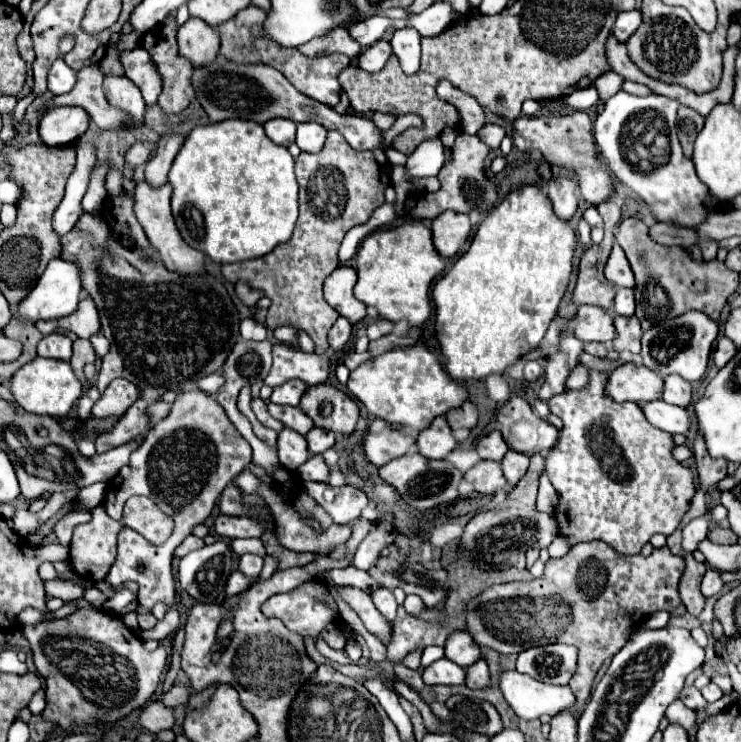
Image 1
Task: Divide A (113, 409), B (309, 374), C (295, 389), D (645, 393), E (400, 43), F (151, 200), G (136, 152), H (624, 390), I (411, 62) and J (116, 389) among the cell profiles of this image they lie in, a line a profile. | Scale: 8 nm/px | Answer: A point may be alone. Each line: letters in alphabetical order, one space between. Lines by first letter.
A J
B
C
D H
E I
F
G

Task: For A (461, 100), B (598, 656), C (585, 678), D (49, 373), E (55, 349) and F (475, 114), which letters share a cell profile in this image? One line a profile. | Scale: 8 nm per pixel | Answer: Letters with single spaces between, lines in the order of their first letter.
A F
B C
D
E

